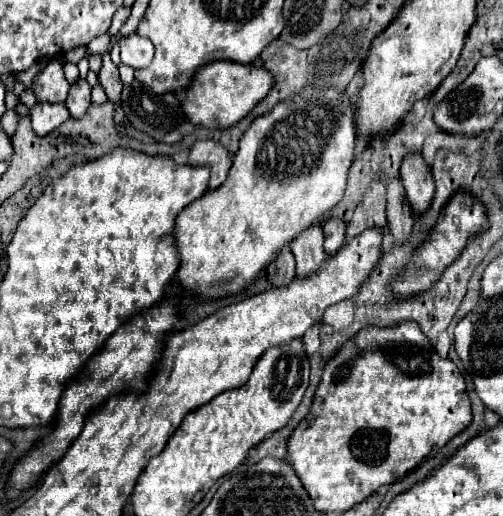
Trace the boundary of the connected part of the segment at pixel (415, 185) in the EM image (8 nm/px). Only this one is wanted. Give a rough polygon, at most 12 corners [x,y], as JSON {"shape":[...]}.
{"shape":[[420,152],[406,154],[400,178],[412,210],[426,212],[434,178]]}

